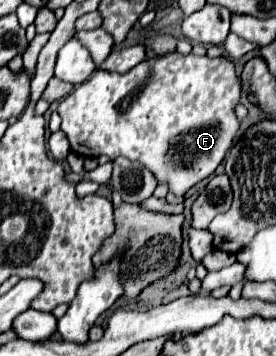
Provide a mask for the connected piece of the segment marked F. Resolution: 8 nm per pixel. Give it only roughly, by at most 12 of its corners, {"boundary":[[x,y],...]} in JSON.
{"boundary":[[230,57],[96,69],[60,101],[82,157],[182,197],[240,129]]}

